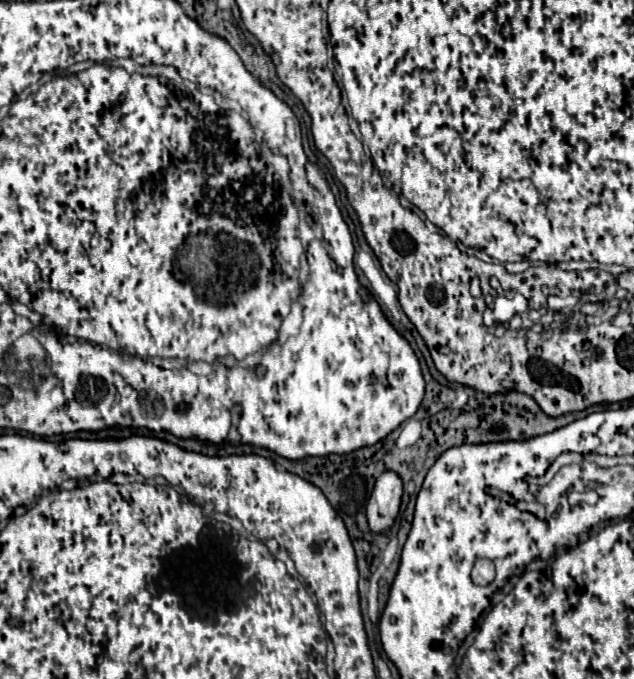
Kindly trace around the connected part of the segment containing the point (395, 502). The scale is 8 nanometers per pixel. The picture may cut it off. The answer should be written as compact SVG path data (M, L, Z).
M384 472L370 494L366 516L372 532L386 532L400 510L400 498L402 498L402 480L396 472Z

